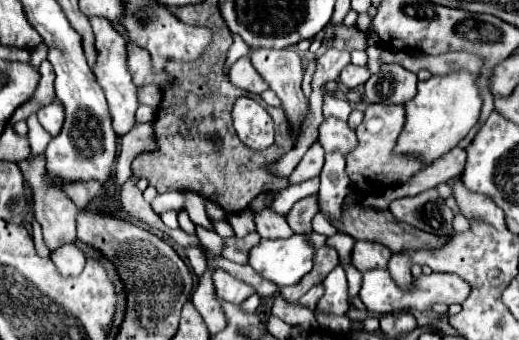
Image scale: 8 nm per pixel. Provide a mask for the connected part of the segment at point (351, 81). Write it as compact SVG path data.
M346 65L340 73L340 81L348 87L348 89L358 89L362 87L366 81L370 79L370 71L368 67L358 67L358 65Z

